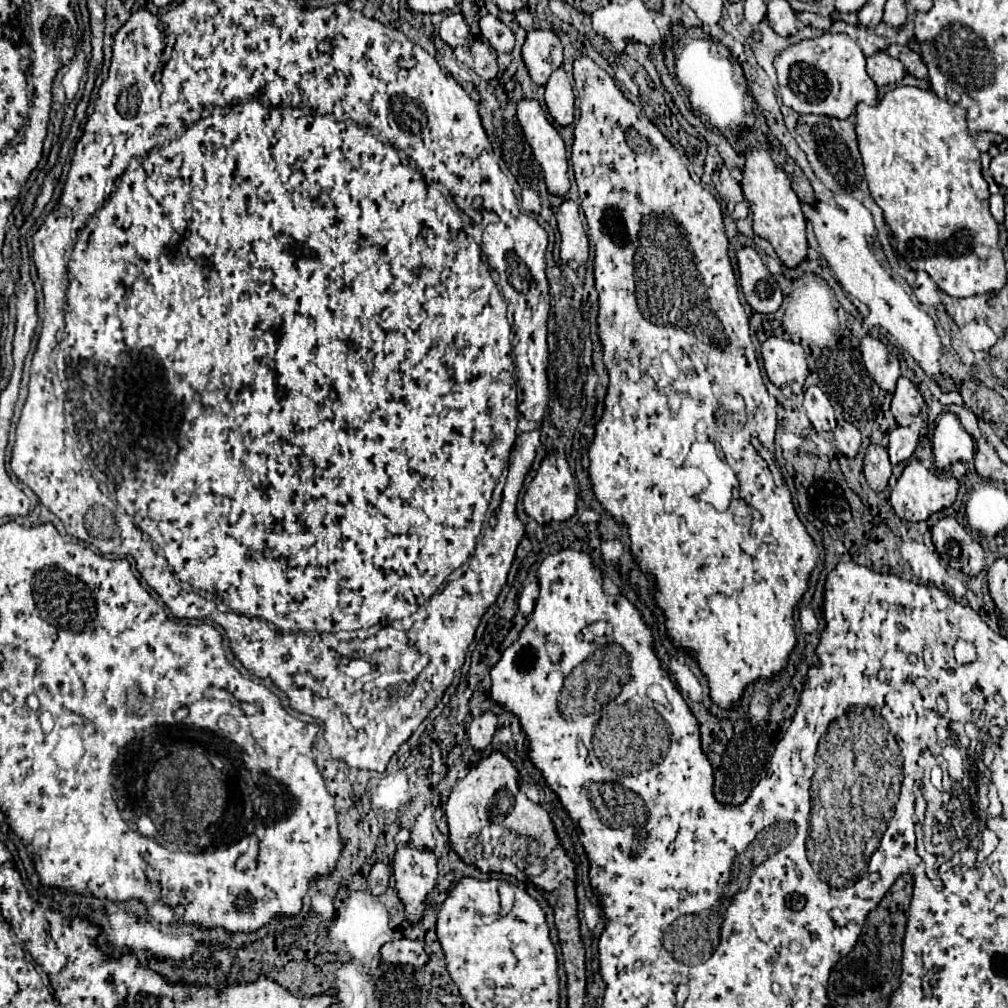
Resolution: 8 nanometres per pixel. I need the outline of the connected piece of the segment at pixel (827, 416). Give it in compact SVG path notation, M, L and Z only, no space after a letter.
M809 386L805 390L803 408L805 408L807 418L811 420L811 424L815 426L817 432L829 432L835 428L833 406L831 406L829 398L817 386Z

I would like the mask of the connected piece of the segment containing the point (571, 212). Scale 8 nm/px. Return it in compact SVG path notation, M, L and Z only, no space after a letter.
M563 200L557 212L561 232L561 262L577 268L589 258L589 240L579 216L579 206L573 200Z

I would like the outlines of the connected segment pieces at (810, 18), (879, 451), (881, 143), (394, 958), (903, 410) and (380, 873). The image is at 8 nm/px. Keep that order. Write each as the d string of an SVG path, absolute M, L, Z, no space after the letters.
M801 12L799 18L801 18L807 26L821 28L821 30L827 30L827 28L833 24L833 18L823 18L823 16L819 16L819 14L811 14L811 12Z
M869 444L867 446L863 474L865 474L869 486L875 492L885 490L887 480L891 476L891 462L889 462L889 454L883 446L879 446L879 444Z
M897 86L893 90L889 90L883 100L879 100L875 106L867 106L867 104L857 104L855 110L857 116L857 140L859 140L859 152L863 158L863 168L865 168L865 180L869 184L869 192L873 196L873 200L877 202L877 206L883 210L885 222L891 228L891 234L897 242L897 254L907 262L907 266L911 270L923 270L927 272L935 284L949 296L953 298L967 298L967 296L975 296L975 294L983 294L983 292L997 292L1005 286L1005 258L1003 252L997 244L997 222L989 212L989 190L987 190L987 182L981 176L981 162L979 162L979 150L975 148L973 138L967 132L965 126L965 116L967 112L957 106L957 104L949 104L947 100L941 100L931 88L921 90L917 86Z
M402 938L388 942L382 946L380 954L385 962L391 964L410 964L411 966L425 966L429 956L425 952L425 946L418 940Z
M899 378L897 380L897 390L893 392L893 400L891 400L891 412L897 420L899 426L909 426L913 422L913 418L921 412L925 400L919 394L919 390L911 384L909 378Z
M377 861L367 876L371 892L377 894L377 896L382 895L389 886L389 878L390 871L388 867L382 861Z

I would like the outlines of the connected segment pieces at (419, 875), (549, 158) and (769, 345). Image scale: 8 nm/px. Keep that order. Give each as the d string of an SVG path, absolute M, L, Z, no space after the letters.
M401 846L393 858L395 888L407 906L407 920L417 922L425 910L425 898L437 882L437 856L433 850Z
M521 98L517 102L517 120L523 126L523 134L525 134L527 142L531 144L531 150L545 172L545 182L547 182L549 192L553 192L557 196L565 196L569 190L569 176L567 176L567 150L565 150L561 134L547 120L547 114L539 106L539 102L533 98Z
M771 336L761 346L767 378L777 386L789 386L795 394L803 390L807 376L805 352L799 344Z

